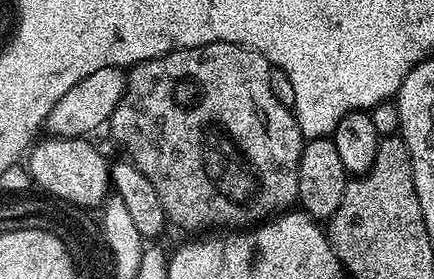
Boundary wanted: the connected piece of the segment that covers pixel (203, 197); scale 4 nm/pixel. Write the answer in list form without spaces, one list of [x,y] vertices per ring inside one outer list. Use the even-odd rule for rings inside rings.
[[[215,42],[214,44],[206,44],[198,48],[186,48],[185,50],[171,50],[169,54],[163,54],[157,58],[151,58],[145,62],[140,62],[137,66],[131,67],[127,71],[126,81],[124,84],[124,95],[122,100],[118,100],[118,108],[114,108],[111,118],[108,119],[107,129],[112,129],[112,138],[125,150],[127,157],[142,172],[142,176],[146,176],[146,180],[150,180],[150,184],[154,184],[154,188],[158,191],[158,196],[162,200],[162,208],[166,208],[166,216],[169,223],[174,227],[181,226],[184,230],[200,230],[196,232],[208,232],[213,228],[252,228],[257,224],[263,223],[265,220],[271,219],[273,216],[287,211],[289,208],[295,207],[298,202],[298,172],[300,171],[300,161],[302,160],[302,152],[304,151],[304,143],[306,141],[304,133],[300,131],[300,125],[296,122],[295,113],[289,107],[282,104],[282,100],[278,100],[278,96],[274,96],[274,92],[270,88],[270,72],[273,67],[269,66],[268,61],[262,57],[256,50],[251,50],[245,46],[239,46],[233,42]]]

